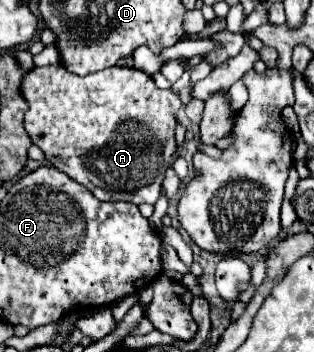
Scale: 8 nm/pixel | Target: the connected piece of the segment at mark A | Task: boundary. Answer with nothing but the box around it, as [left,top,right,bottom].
[22,64,182,206]

